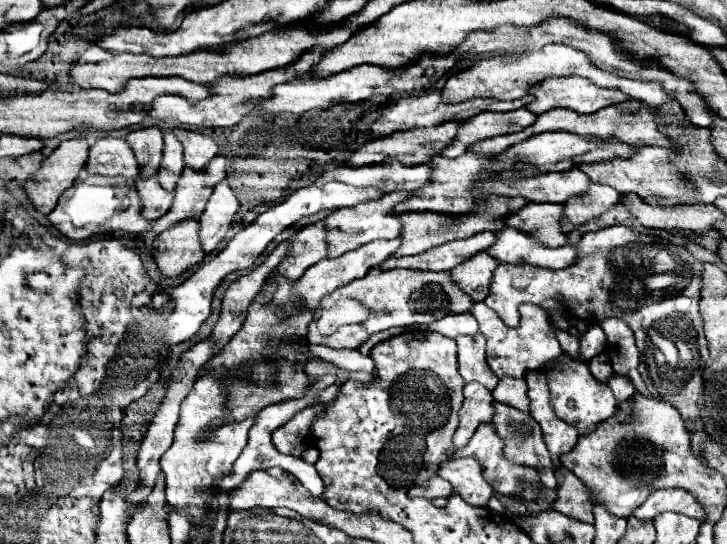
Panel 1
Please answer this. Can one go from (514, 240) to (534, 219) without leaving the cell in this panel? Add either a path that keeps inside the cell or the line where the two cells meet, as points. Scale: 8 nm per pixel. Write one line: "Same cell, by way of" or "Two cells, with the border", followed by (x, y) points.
Two cells, with the border (506, 226), (514, 227), (516, 230), (532, 235), (545, 247), (557, 248), (566, 244)

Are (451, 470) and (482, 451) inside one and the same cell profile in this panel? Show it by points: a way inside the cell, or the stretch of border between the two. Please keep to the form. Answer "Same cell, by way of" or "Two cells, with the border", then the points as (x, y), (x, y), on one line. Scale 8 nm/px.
Two cells, with the border (452, 458), (470, 457), (477, 459), (480, 463), (480, 468), (482, 468), (483, 477), (494, 489), (495, 495)

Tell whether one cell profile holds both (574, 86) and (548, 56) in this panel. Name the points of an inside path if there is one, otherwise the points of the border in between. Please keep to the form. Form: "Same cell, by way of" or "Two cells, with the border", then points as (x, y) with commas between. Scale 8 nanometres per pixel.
Two cells, with the border (528, 93), (535, 83), (543, 82), (551, 77), (567, 78), (569, 75), (584, 77), (597, 85), (597, 87), (614, 89)

